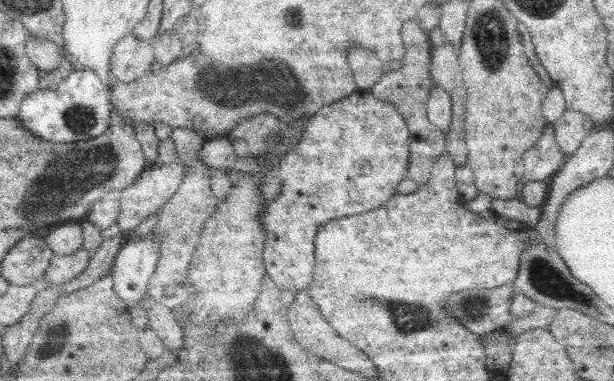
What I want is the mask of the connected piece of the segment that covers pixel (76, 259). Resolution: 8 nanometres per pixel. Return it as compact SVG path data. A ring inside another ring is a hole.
M84 247L72 254L55 255L44 272L46 287L70 282L88 266L90 258L90 253Z

